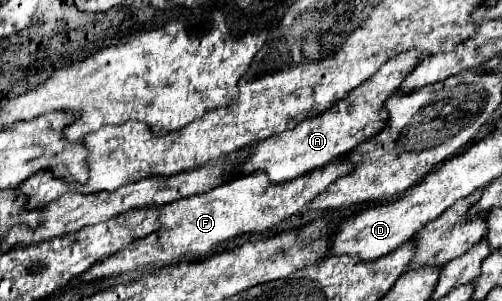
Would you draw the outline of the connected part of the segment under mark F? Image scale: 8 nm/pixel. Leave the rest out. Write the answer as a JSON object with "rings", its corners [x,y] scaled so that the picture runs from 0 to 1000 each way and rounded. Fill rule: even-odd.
{"rings":[[[675,525],[655,538],[651,551],[635,551],[624,571],[612,571],[564,611],[536,605],[532,578],[524,571],[500,571],[476,585],[476,598],[460,598],[460,611],[444,611],[444,625],[424,625],[420,638],[373,651],[341,678],[329,678],[321,691],[321,724],[317,724],[325,731],[325,757],[317,757],[309,784],[293,784],[293,797],[269,797],[269,811],[257,811],[245,837],[221,850],[221,864],[205,864],[205,877],[189,877],[189,890],[181,890],[181,904],[169,904],[161,924],[169,937],[177,937],[181,924],[221,930],[249,910],[265,910],[301,877],[337,877],[365,850],[416,844],[440,804],[472,791],[480,777],[532,771],[548,757],[556,738],[564,738],[568,724],[604,698],[663,598],[699,571],[699,558],[703,558],[699,545]]]}

